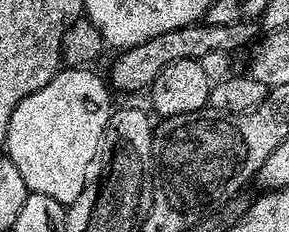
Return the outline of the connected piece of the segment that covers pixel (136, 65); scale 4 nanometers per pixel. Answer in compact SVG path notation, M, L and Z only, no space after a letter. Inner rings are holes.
M198 23L179 27L175 31L167 31L163 35L155 35L155 39L147 39L147 43L139 43L130 49L122 49L116 54L113 66L107 72L107 81L114 90L122 89L125 93L148 90L153 80L167 67L167 63L175 63L179 59L201 61L212 53L229 53L232 49L241 49L253 37L253 29L249 23L234 23L227 27Z

